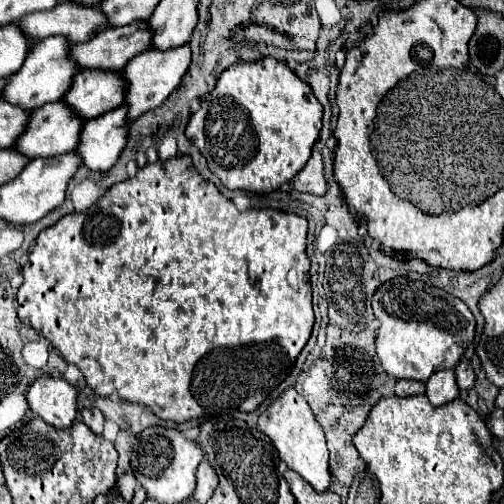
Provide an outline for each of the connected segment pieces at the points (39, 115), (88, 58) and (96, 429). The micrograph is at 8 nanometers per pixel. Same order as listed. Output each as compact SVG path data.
M62 100L36 108L24 134L14 144L28 158L50 158L72 152L78 146L84 120L70 116L70 108Z
M136 20L126 26L114 26L102 30L88 42L72 46L72 58L80 68L118 70L124 68L130 58L150 48L148 20Z
M84 408L82 412L82 422L94 432L94 434L100 434L102 432L102 424L104 424L104 416L98 408Z

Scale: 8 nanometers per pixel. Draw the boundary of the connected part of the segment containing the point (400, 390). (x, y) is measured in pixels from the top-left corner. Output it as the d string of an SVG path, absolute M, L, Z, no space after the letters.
M398 380L396 382L396 396L416 396L424 392L426 392L424 382L418 382L418 380Z

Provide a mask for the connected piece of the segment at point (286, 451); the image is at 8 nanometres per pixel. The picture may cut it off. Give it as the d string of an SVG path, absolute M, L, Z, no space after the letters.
M288 388L278 400L274 400L258 418L258 428L272 440L274 448L282 462L288 464L290 470L298 472L310 486L318 492L326 492L332 484L332 472L328 464L328 448L322 426L316 422L314 412L310 410L308 402L294 390Z

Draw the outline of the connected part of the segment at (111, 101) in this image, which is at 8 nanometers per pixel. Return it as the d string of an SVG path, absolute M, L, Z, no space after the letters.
M80 70L74 76L70 92L64 96L64 102L72 106L80 118L92 120L108 110L122 106L124 92L126 80L122 80L122 70L118 72Z

